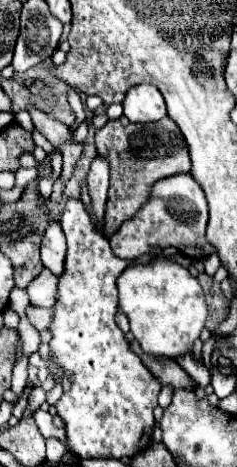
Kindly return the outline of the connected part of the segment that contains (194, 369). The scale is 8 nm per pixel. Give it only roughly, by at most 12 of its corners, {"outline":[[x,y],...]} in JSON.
{"outline":[[191,352],[179,358],[179,366],[197,382],[198,399],[205,398],[211,374]]}

